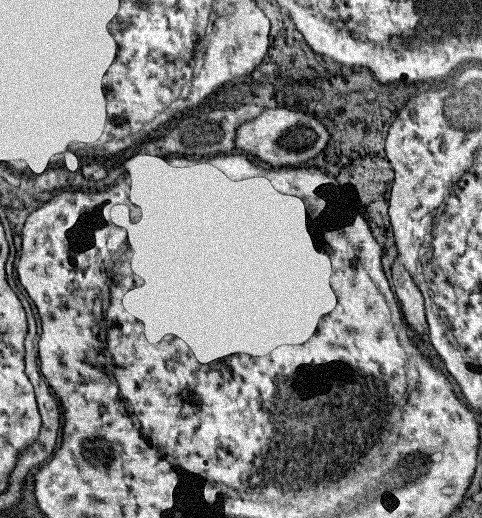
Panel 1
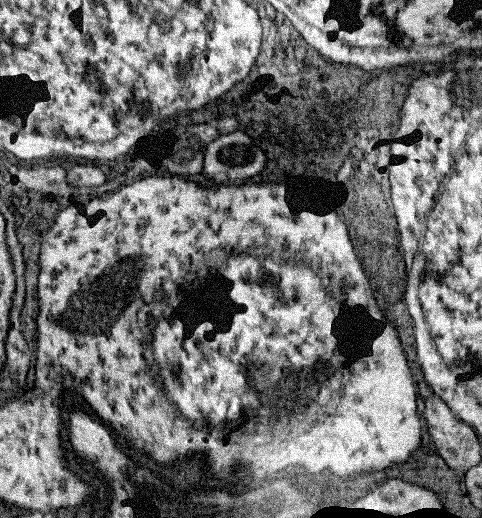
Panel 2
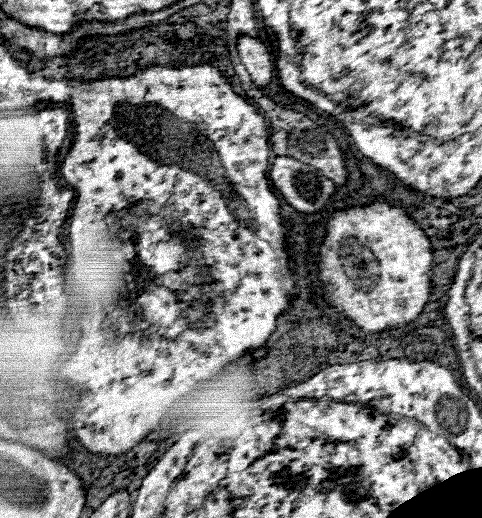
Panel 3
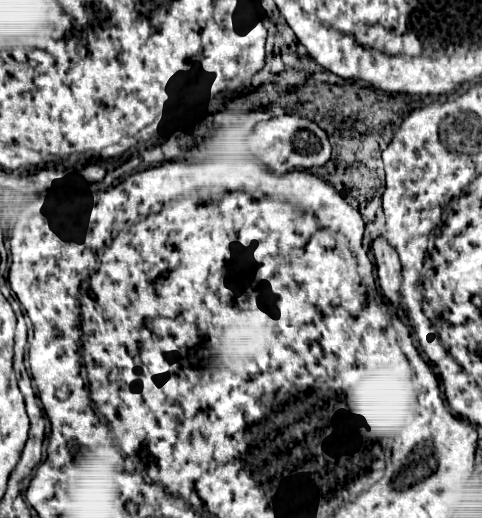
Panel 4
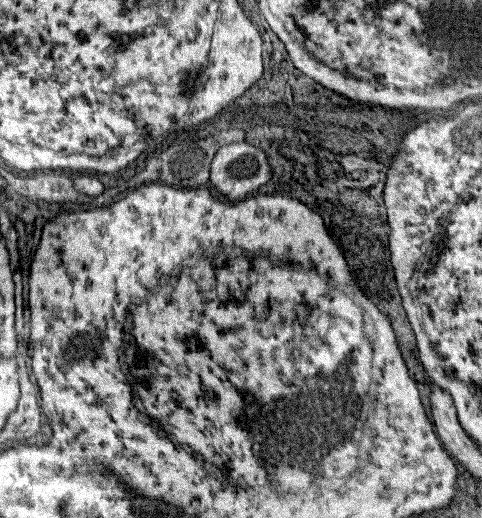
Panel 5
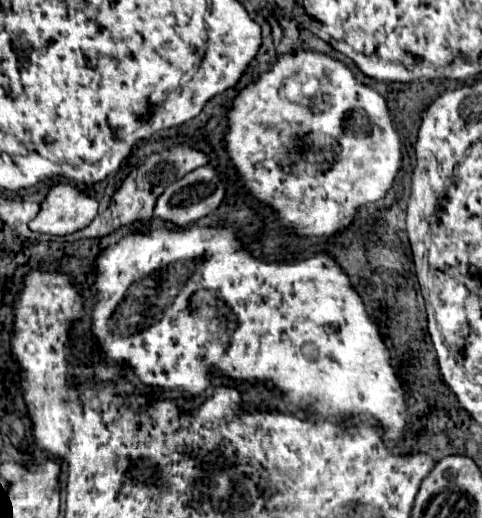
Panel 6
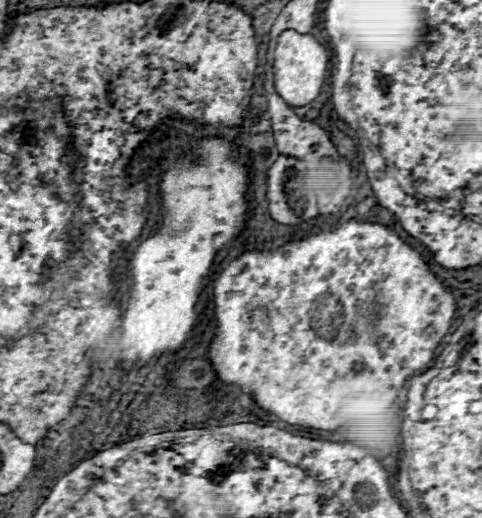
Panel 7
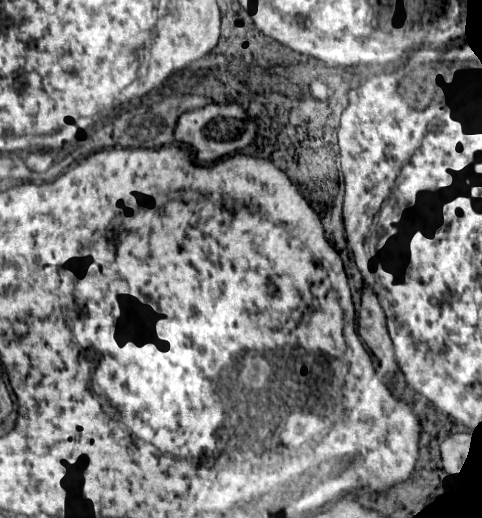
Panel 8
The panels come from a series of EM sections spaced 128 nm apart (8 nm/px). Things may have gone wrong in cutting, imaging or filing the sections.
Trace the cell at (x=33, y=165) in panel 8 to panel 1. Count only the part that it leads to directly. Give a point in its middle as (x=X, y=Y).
(x=92, y=172)

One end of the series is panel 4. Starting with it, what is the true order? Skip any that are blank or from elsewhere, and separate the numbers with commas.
4, 1, 8, 5, 2, 3, 6, 7

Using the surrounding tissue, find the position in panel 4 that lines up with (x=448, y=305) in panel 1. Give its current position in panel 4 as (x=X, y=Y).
(x=438, y=322)

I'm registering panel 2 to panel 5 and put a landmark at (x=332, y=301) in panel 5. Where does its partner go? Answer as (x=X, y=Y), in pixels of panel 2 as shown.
(x=343, y=279)

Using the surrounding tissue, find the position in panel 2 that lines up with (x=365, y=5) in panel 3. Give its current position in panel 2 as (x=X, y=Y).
(x=60, y=66)

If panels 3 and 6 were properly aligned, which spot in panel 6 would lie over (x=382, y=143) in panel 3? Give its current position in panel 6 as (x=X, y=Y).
(x=191, y=102)

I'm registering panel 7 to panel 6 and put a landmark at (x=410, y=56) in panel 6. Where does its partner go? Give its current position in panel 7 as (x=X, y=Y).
(x=423, y=427)

